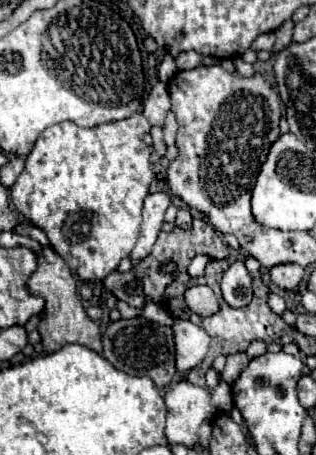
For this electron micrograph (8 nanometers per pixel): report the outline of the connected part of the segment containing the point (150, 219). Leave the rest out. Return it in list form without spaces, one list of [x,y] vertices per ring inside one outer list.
[[[151,192],[145,198],[141,234],[139,234],[139,240],[131,252],[133,262],[143,260],[151,252],[151,248],[153,248],[153,244],[163,228],[163,214],[169,208],[169,204],[171,204],[171,198],[167,192]]]

